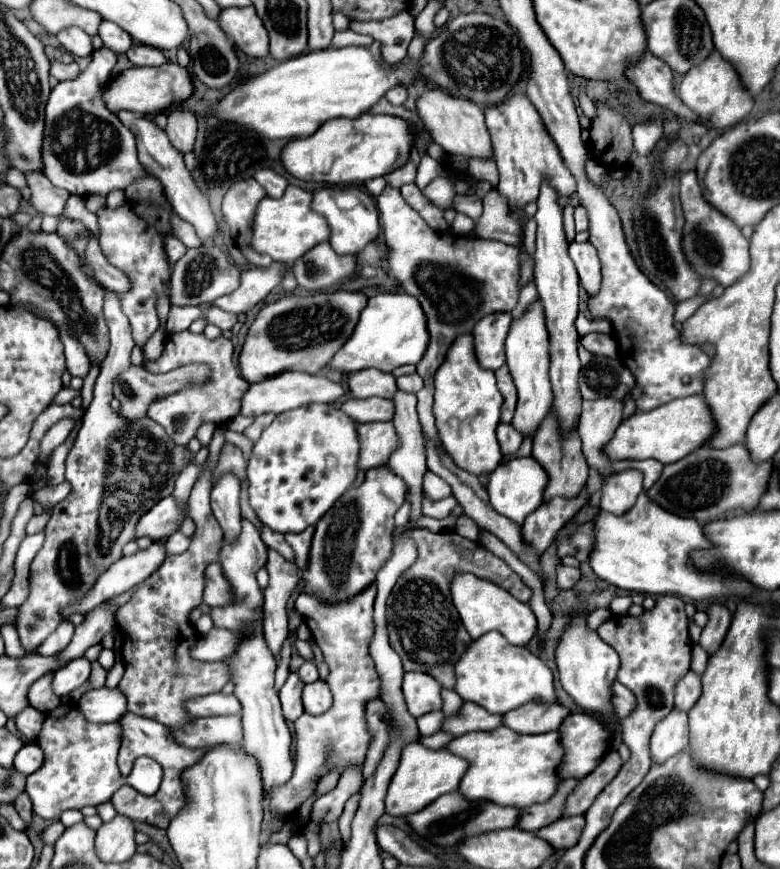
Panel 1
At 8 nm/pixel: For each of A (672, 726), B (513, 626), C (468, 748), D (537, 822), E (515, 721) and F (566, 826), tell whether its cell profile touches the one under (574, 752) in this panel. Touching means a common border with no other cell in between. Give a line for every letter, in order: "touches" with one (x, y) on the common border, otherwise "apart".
A: apart
B: apart
C: touches (562, 754)
D: touches (569, 778)
E: touches (562, 720)
F: apart

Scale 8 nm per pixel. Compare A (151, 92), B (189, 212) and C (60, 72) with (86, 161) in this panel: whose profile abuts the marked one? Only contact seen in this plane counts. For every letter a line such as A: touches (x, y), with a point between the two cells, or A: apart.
A: touches (104, 101)
B: touches (135, 143)
C: touches (68, 79)

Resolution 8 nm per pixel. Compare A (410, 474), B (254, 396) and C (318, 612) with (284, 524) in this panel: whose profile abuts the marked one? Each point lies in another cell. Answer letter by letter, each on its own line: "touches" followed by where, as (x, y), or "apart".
A: apart
B: touches (304, 405)
C: apart

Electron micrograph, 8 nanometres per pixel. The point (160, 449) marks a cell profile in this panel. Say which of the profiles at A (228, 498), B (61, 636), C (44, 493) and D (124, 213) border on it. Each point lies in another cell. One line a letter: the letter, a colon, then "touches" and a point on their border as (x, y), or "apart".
A: apart
B: touches (52, 632)
C: touches (66, 495)
D: touches (127, 319)

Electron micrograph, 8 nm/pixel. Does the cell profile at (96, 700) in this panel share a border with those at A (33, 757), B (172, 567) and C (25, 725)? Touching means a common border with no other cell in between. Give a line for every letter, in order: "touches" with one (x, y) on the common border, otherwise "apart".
A: apart
B: touches (125, 697)
C: apart

